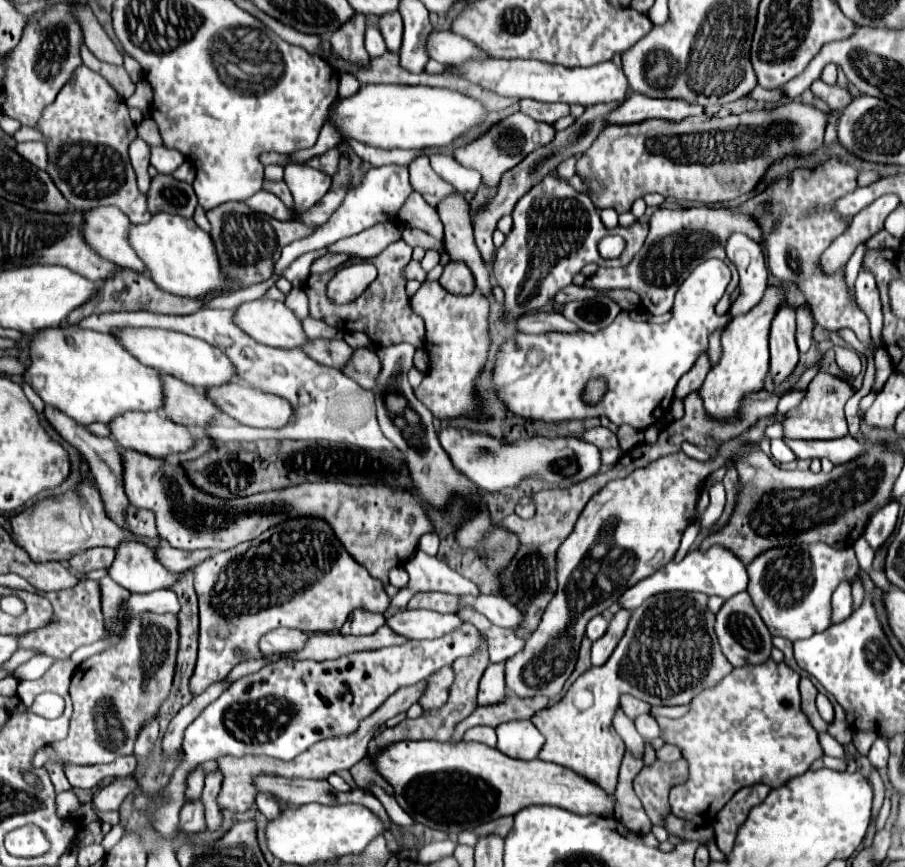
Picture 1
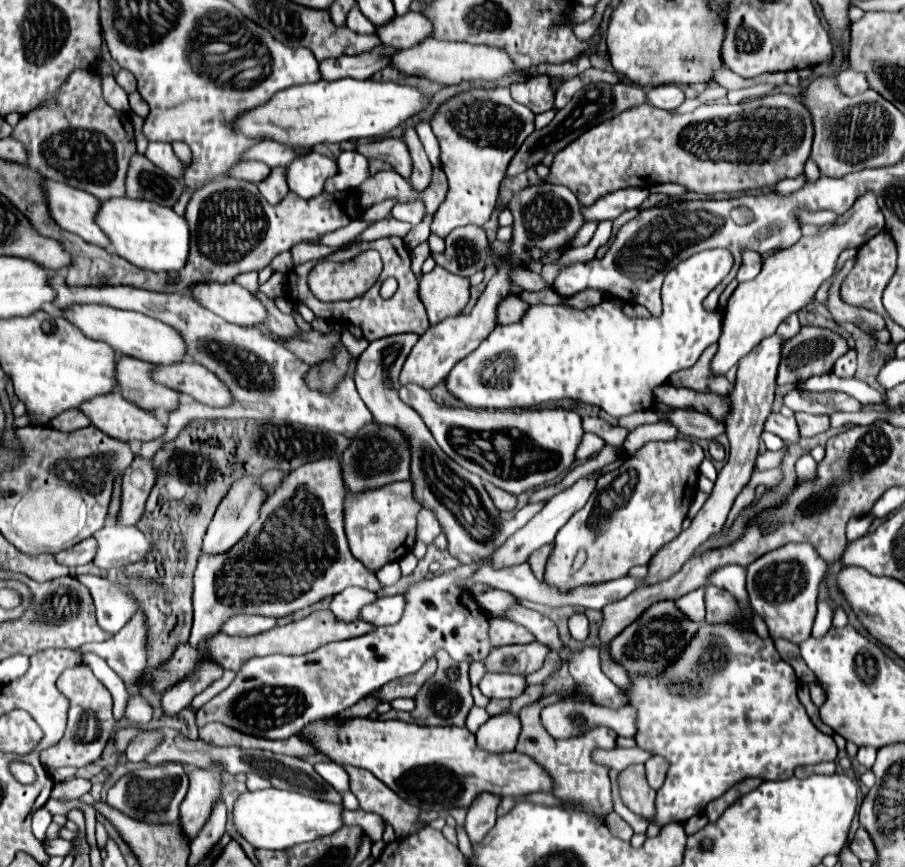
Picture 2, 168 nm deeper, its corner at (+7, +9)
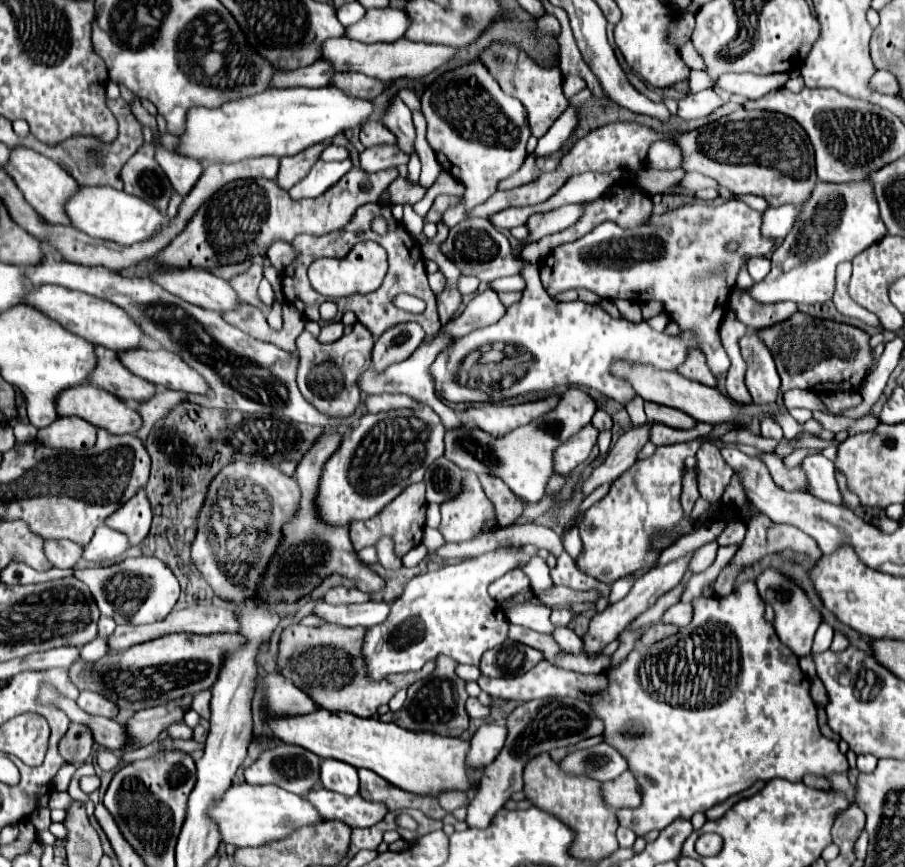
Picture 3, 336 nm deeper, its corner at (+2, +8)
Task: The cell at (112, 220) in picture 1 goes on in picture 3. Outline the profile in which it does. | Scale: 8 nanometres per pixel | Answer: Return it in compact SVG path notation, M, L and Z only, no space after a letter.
M16 145L10 149L10 161L2 167L18 185L18 189L22 191L24 199L42 215L46 217L46 221L54 221L54 223L62 223L62 225L70 225L68 217L64 213L64 203L68 201L68 197L78 191L78 183L54 161L50 161L48 157L42 157L40 153L36 153L30 147L24 145Z

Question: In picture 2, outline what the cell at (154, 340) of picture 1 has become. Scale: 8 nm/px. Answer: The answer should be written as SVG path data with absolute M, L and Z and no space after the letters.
M89 304L81 308L67 308L63 316L69 318L71 324L77 324L77 328L81 328L89 338L103 340L109 346L113 346L117 354L125 354L125 356L133 356L151 364L165 364L165 366L183 362L187 356L187 344L175 328L139 312L113 310L109 306Z

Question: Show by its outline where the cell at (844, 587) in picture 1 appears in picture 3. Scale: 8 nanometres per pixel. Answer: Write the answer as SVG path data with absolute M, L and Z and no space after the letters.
M822 623L822 625L818 627L816 637L814 637L812 653L822 653L822 651L826 651L826 649L830 647L830 643L832 643L832 637L834 637L832 627L830 627L830 625L826 625L826 623Z

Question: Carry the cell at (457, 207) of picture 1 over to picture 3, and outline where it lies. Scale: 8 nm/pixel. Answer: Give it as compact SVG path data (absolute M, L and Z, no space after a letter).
M392 97L390 105L382 117L382 123L396 135L398 147L404 153L412 153L414 149L414 125L412 125L412 113L402 103L400 97Z

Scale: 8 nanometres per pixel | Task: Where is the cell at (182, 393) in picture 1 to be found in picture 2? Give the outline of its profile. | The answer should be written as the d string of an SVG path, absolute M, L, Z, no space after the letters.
M121 356L117 362L117 376L121 380L123 398L149 412L155 408L173 412L179 406L179 392L161 382L155 382L153 370L155 366L145 360Z

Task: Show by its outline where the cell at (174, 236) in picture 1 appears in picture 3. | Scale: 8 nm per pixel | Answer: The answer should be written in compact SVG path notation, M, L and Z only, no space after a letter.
M80 187L64 205L64 211L70 219L70 225L90 237L108 239L120 245L132 245L152 237L162 225L166 225L168 217L158 209L148 205L146 201L128 195L124 191L116 191L110 187Z

